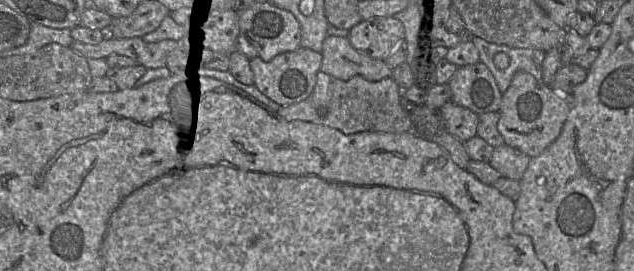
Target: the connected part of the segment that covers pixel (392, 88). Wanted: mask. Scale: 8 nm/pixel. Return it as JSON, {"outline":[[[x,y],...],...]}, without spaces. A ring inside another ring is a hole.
{"outline":[[[319,71],[311,95],[303,101],[281,106],[277,113],[286,120],[299,120],[331,127],[344,134],[364,131],[402,133],[411,131],[411,121],[401,106],[401,89],[391,78],[368,81],[354,76],[342,81]]]}

